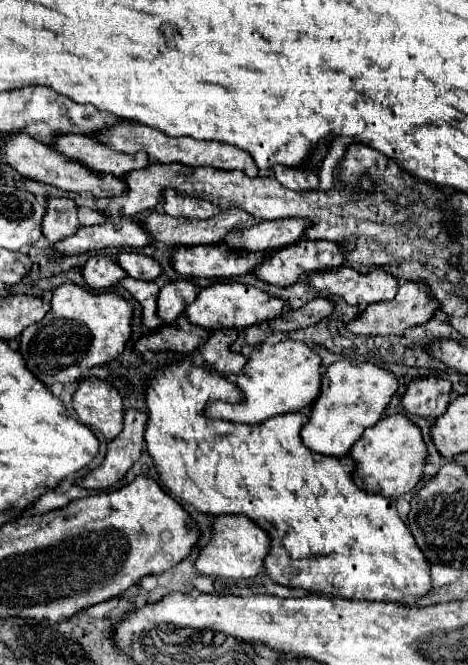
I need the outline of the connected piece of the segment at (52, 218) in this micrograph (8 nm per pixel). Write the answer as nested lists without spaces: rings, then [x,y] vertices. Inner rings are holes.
[[[48,198],[48,208],[42,218],[42,234],[48,238],[50,244],[72,236],[78,228],[76,204],[70,198]]]

